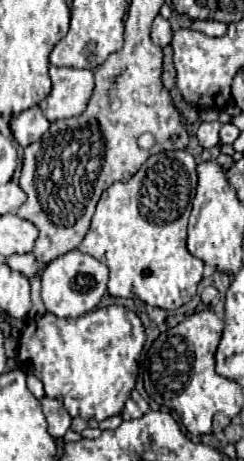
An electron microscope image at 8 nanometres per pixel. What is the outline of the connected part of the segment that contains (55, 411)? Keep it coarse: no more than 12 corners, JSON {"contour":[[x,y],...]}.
{"contour":[[43,397],[49,433],[63,437],[71,425],[71,415],[61,401]]}

